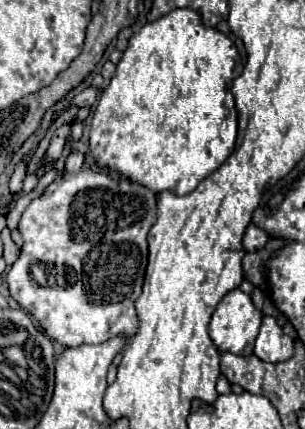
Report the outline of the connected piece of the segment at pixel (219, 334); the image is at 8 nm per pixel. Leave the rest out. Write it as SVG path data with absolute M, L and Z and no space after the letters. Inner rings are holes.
M232 289L220 299L208 331L220 351L250 355L260 323L262 311L254 307L252 297L240 289Z

